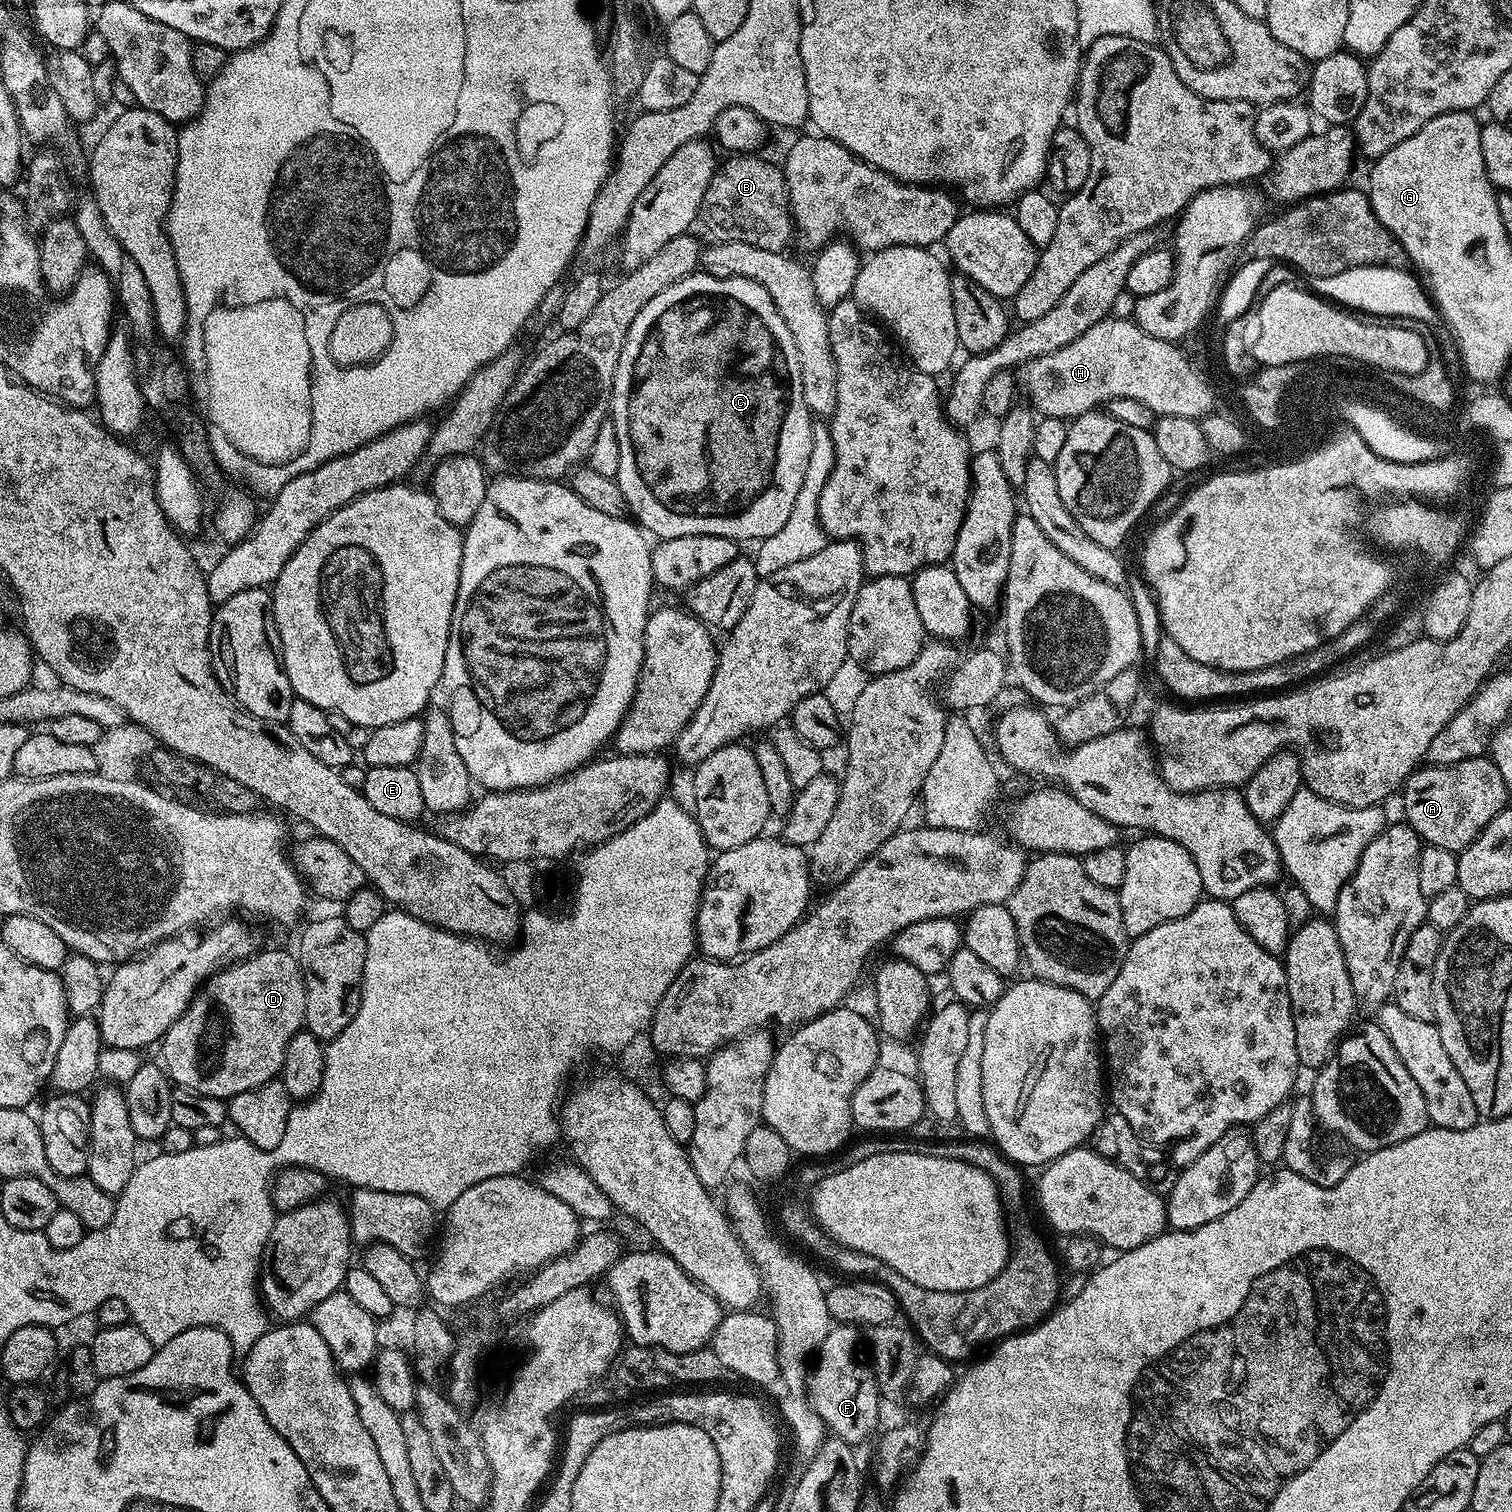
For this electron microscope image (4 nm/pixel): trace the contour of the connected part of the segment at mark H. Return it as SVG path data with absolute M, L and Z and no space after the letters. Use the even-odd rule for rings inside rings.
M1109 318L1090 326L1086 334L1074 338L1066 346L1045 356L1039 356L1027 365L1028 392L1032 395L1031 405L1041 417L1053 416L1059 420L1071 421L1084 412L1091 412L1107 405L1114 398L1134 398L1162 416L1203 417L1211 413L1212 388L1200 377L1197 365L1184 355L1173 341L1154 338L1146 334L1132 320Z

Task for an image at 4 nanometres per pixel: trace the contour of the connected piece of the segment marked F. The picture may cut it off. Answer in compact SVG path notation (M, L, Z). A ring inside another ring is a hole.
M851 1324L833 1326L828 1331L826 1342L820 1347L814 1360L814 1367L806 1380L806 1395L814 1411L822 1418L825 1429L835 1439L853 1446L859 1446L863 1440L868 1440L875 1434L876 1427L880 1424L880 1408L882 1409L882 1399L873 1369L856 1357L856 1332L857 1329Z

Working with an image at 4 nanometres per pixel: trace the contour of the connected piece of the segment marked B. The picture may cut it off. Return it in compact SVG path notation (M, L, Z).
M732 154L728 161L717 167L712 176L710 186L706 186L701 208L701 221L708 223L708 230L715 241L742 241L750 246L761 247L762 250L784 252L794 236L794 221L792 218L791 204L789 202L788 184L784 180L784 169L779 163L767 164L756 154Z

